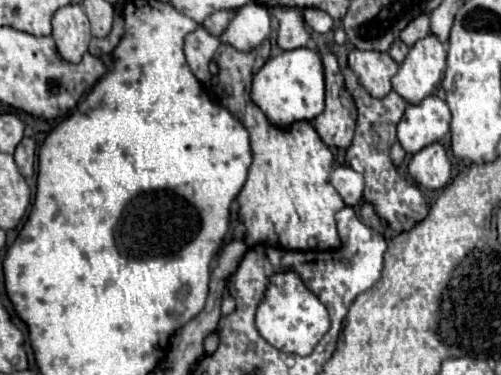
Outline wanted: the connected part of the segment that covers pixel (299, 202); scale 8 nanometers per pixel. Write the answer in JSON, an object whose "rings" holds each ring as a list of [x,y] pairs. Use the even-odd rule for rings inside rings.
{"rings":[[[268,42],[260,48],[254,48],[252,52],[238,52],[230,44],[222,44],[214,58],[220,66],[218,82],[228,96],[224,106],[236,118],[240,118],[240,122],[250,132],[254,160],[248,170],[248,180],[238,194],[240,218],[244,220],[248,234],[246,244],[254,246],[268,242],[288,250],[332,250],[340,244],[334,214],[344,206],[340,194],[328,180],[332,170],[332,152],[320,140],[310,122],[302,120],[288,128],[278,128],[270,124],[266,114],[252,102],[250,86],[258,56],[262,56],[264,62],[268,60]]]}

